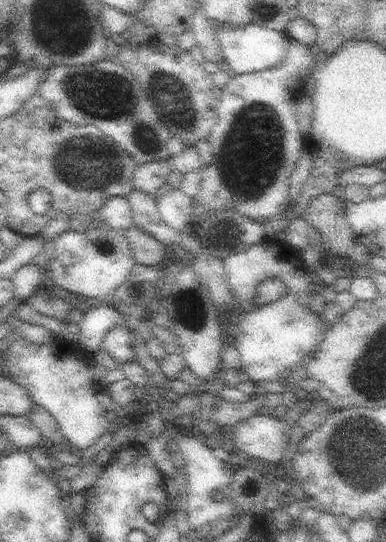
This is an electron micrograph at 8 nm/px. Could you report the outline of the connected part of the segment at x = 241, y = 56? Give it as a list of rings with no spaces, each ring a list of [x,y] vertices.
[[[220,24],[216,29],[218,39],[224,54],[224,67],[233,75],[259,72],[268,68],[279,66],[286,57],[286,44],[288,37],[286,32],[263,28],[258,24],[248,24],[236,27],[230,24]]]

